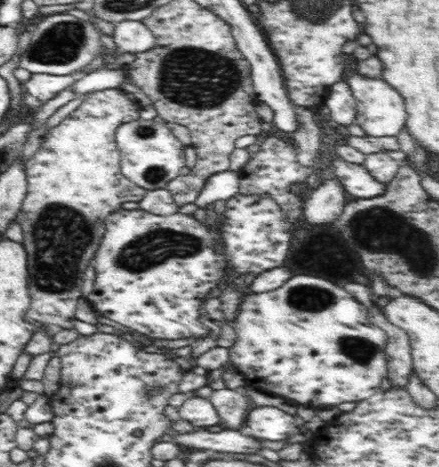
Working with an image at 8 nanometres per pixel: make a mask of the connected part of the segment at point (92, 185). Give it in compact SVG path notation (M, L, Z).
M120 88L93 91L85 95L84 101L55 127L47 130L41 147L25 163L27 195L23 198L16 221L22 227L24 248L28 253L30 282L51 293L69 291L80 286L87 266L99 249L105 233L103 221L111 209L121 208L125 201L141 201L146 189L131 183L121 175L119 153L115 145L116 129L125 122L139 118L142 106L129 100Z

